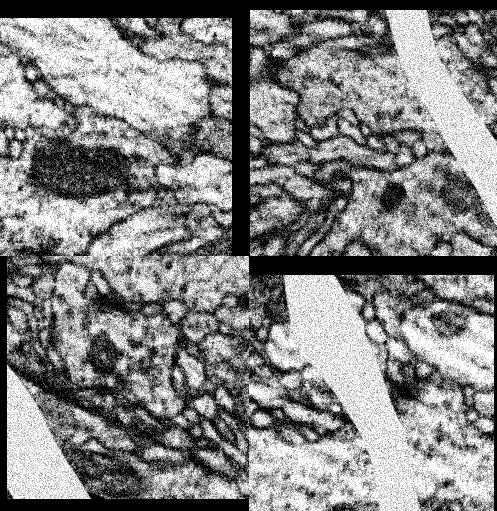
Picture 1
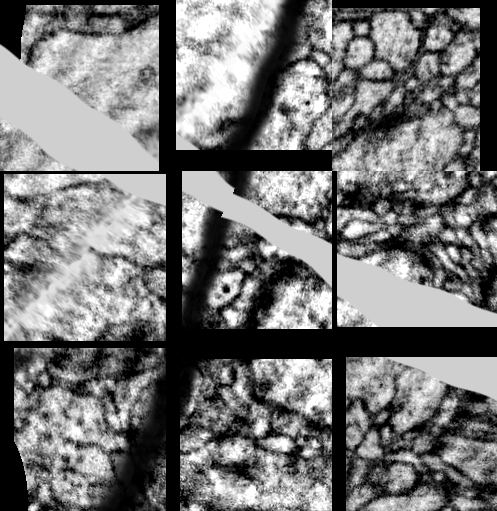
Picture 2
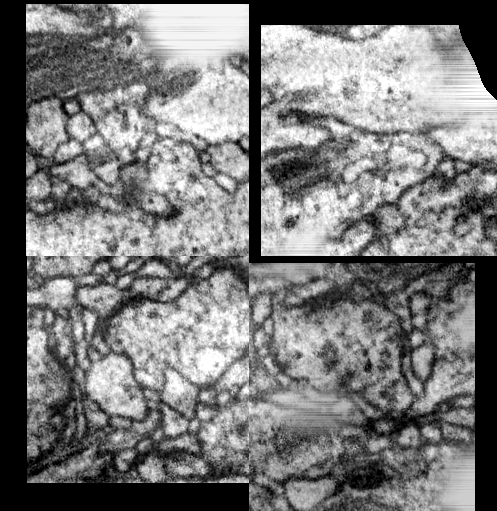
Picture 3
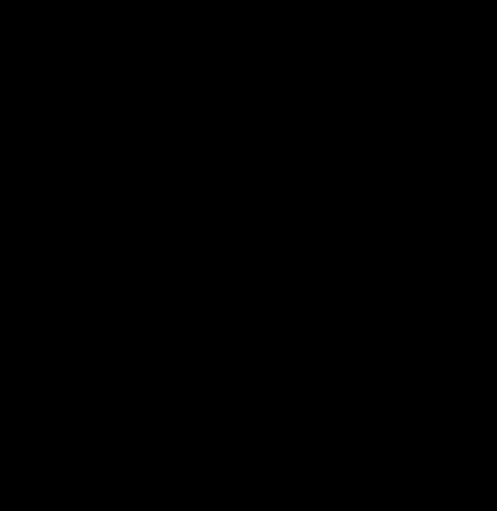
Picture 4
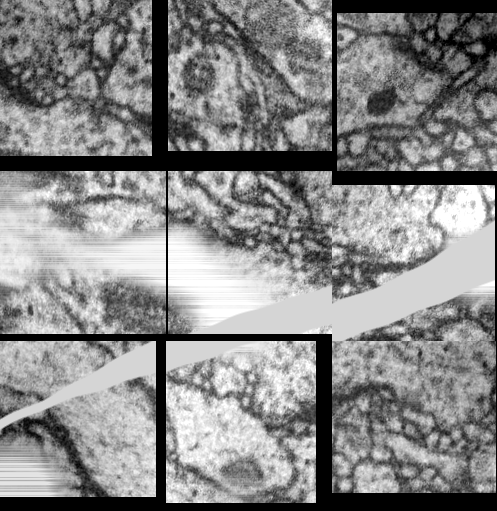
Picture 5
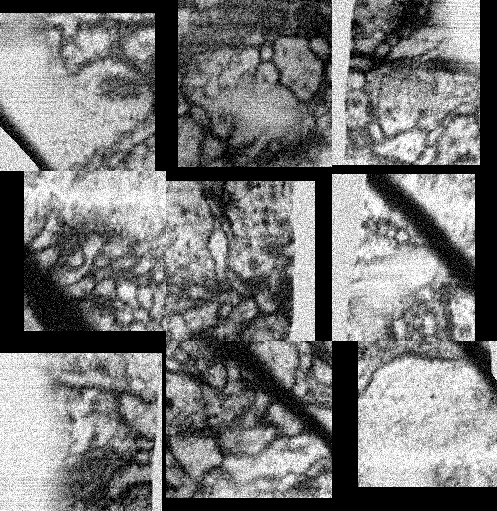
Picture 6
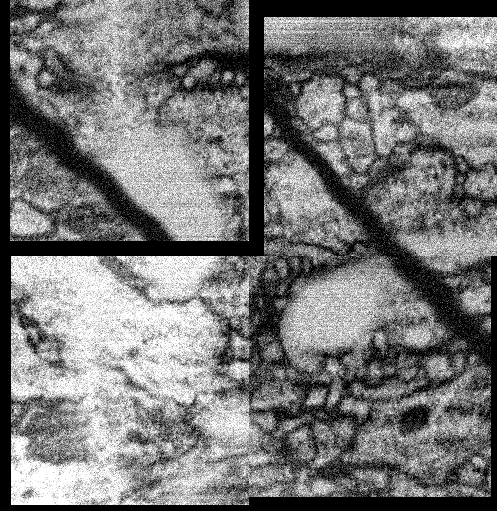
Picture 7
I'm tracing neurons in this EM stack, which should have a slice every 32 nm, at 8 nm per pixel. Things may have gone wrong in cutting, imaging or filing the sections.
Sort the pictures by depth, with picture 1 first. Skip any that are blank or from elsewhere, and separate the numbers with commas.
1, 5, 7, 3, 2, 6

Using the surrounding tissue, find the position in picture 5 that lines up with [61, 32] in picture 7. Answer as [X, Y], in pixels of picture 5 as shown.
[174, 200]

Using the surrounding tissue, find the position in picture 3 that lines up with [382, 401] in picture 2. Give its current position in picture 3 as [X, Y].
[152, 382]

